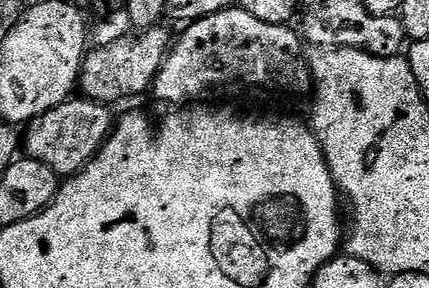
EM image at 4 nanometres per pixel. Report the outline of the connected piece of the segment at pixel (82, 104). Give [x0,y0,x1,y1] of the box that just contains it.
[25,96,115,176]

